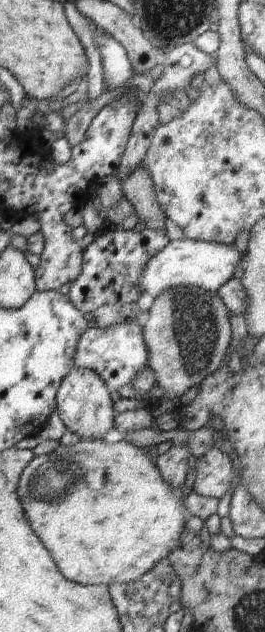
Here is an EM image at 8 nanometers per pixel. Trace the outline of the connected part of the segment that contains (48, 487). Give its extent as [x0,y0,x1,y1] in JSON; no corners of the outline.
[17,440,189,586]

